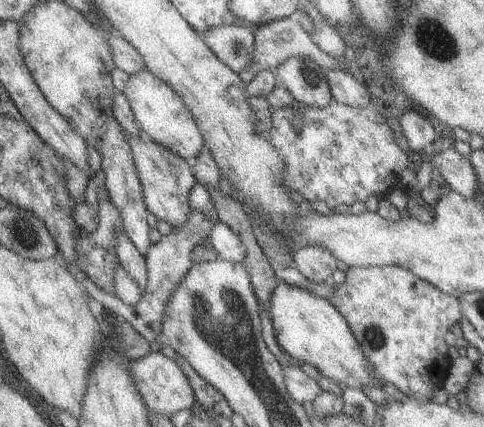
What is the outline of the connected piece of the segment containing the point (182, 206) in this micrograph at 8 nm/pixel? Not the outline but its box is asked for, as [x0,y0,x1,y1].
[122,129,195,227]

